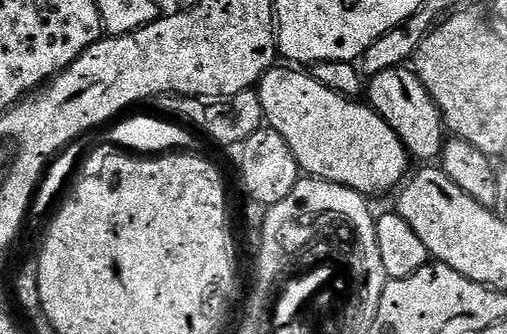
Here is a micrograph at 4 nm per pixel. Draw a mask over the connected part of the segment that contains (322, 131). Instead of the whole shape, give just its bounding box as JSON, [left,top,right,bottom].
[258,65,410,197]

